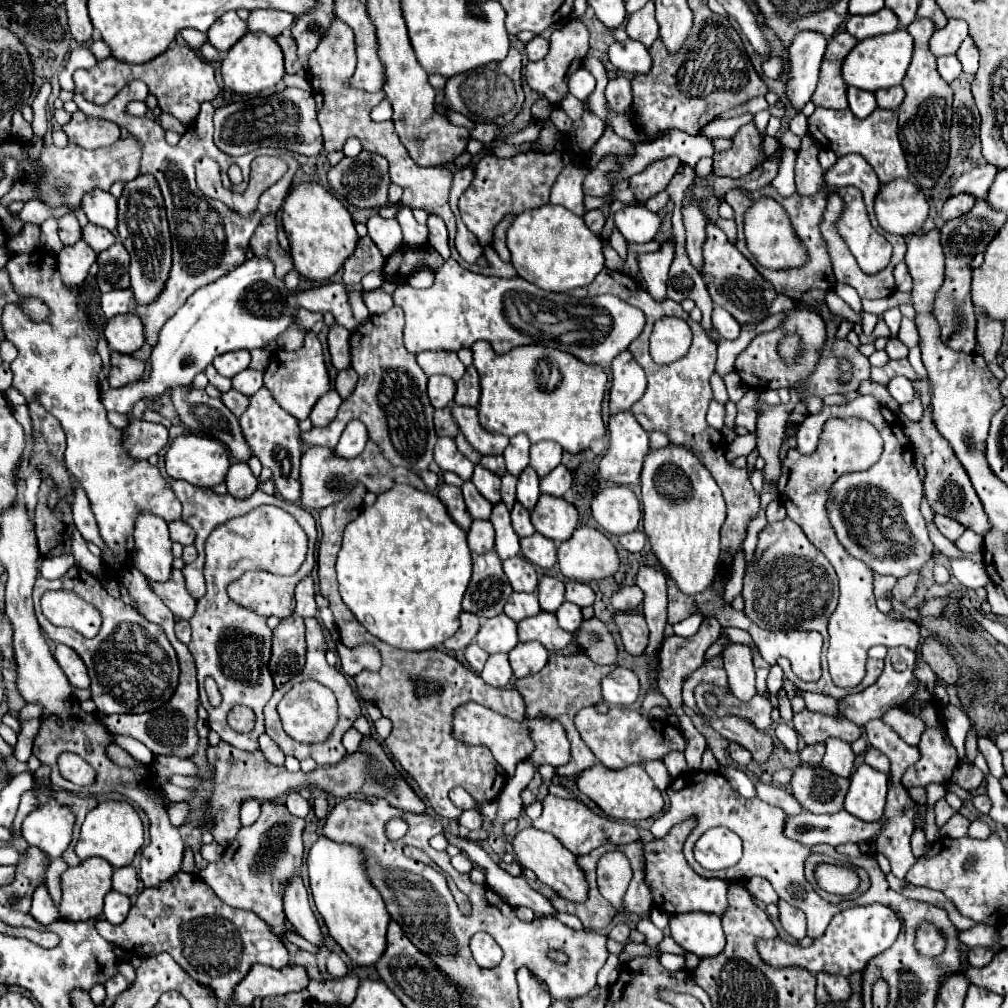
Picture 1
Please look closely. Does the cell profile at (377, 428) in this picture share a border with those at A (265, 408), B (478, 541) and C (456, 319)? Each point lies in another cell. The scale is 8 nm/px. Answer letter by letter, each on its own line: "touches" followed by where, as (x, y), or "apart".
A: touches (300, 439)
B: apart
C: touches (403, 330)

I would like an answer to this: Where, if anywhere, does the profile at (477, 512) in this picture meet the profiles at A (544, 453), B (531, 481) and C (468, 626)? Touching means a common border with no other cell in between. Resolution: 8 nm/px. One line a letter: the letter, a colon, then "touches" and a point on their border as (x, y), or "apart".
A: apart
B: apart
C: apart

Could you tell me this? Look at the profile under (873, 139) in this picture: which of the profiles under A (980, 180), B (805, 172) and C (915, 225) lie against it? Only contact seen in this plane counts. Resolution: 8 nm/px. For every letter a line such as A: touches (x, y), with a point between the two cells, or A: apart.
A: apart
B: touches (814, 139)
C: touches (895, 178)

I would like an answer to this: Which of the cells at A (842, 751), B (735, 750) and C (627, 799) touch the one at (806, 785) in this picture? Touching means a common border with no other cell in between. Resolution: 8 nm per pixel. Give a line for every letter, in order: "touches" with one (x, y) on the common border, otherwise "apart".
A: touches (833, 772)
B: apart
C: apart

